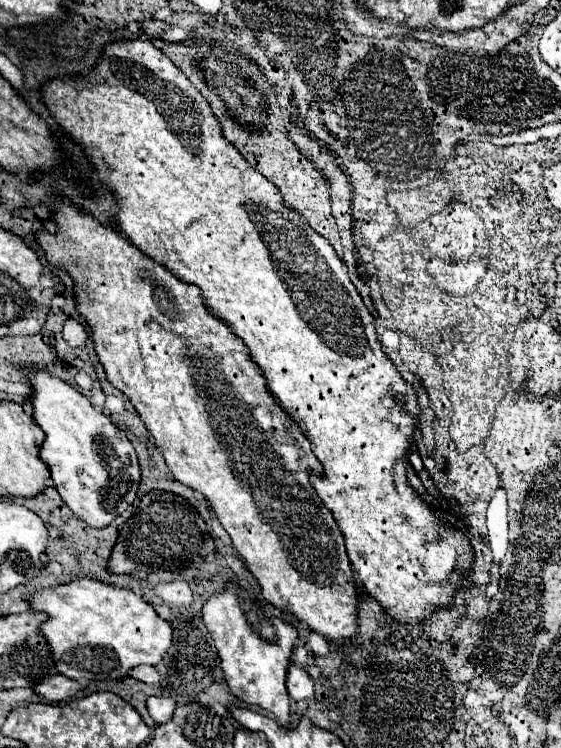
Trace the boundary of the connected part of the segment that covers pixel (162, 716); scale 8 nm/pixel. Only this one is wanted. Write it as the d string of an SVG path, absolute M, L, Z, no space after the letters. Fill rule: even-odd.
M150 696L146 704L148 704L148 712L150 712L150 716L156 724L168 722L172 718L174 708L176 708L176 702L172 698L154 698L154 696Z

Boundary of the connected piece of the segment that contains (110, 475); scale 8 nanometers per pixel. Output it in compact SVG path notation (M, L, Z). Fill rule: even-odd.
M32 370L30 382L34 386L34 396L32 396L32 408L34 408L34 420L38 426L46 432L44 446L40 450L40 458L50 466L52 480L56 484L58 494L66 502L66 506L74 512L76 518L80 518L84 524L92 528L104 528L108 526L118 514L122 514L136 498L138 486L140 486L140 464L134 452L134 446L126 438L126 432L120 430L118 426L112 424L108 416L102 412L96 412L94 406L86 396L82 396L78 390L72 386L64 384L58 378L48 376L46 372L36 372Z

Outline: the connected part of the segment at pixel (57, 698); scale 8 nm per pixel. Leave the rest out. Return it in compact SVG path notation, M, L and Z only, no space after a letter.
M54 674L50 678L44 678L40 682L40 686L36 686L36 692L52 702L62 702L62 700L68 700L72 696L76 696L78 692L82 692L84 686L74 682L72 678L66 678L66 676L60 676L60 674Z

